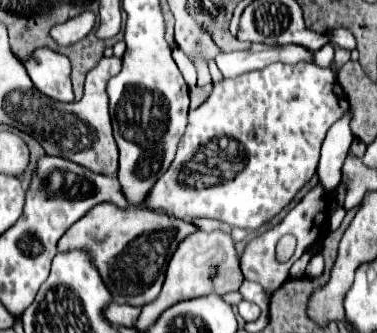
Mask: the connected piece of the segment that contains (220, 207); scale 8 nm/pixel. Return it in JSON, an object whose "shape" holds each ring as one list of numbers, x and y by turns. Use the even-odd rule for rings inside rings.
{"shape":[[277,62,263,70,215,82,211,96,197,110,189,112,189,124,177,146,177,156,169,170,155,182,145,206,165,210,175,218,215,218,235,228,259,230,287,208,297,192,313,178,325,134,347,110,349,102,345,100,343,88,337,84,337,76,329,68,313,64,289,66],[221,138,235,140,239,152,203,152,209,142]]}

